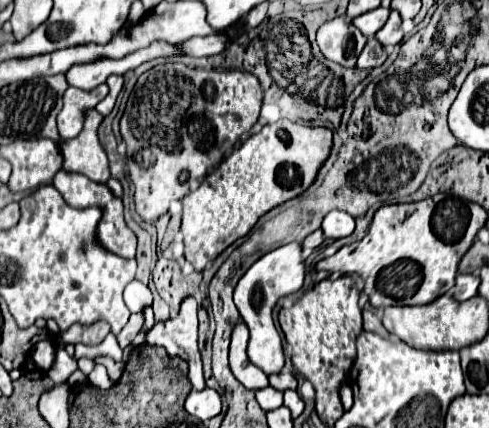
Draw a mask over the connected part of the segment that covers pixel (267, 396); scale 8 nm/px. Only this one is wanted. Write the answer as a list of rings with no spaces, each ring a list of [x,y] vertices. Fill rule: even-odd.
[[[266,387],[266,389],[256,391],[256,399],[258,399],[258,403],[260,403],[260,407],[262,407],[264,411],[274,411],[274,409],[278,409],[278,407],[282,405],[282,395],[284,395],[284,393],[280,393],[280,391],[272,389],[272,387]]]

